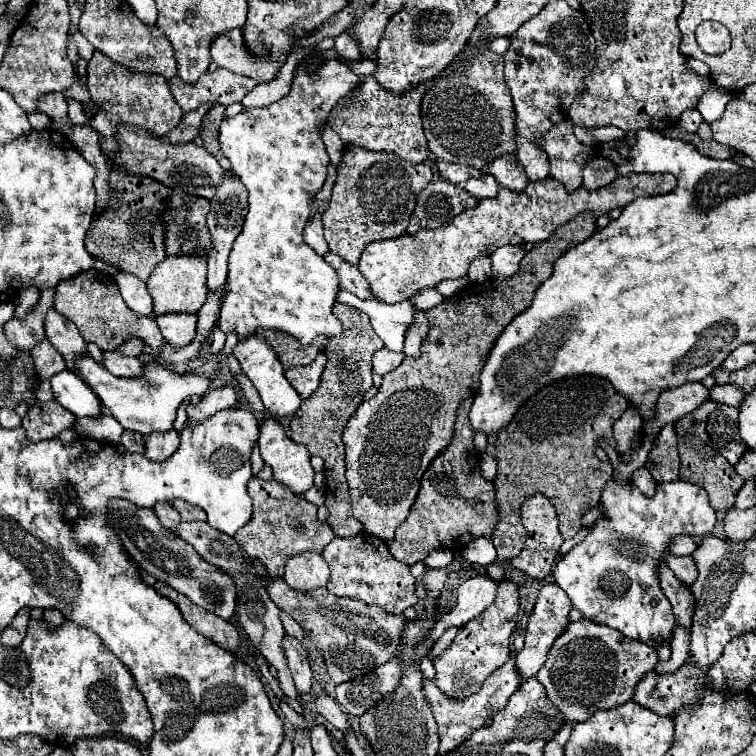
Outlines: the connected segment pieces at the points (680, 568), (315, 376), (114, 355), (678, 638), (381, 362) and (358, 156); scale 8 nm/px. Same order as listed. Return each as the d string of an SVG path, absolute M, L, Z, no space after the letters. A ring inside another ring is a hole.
M668 554L666 556L666 564L668 564L668 568L676 574L676 578L682 584L690 586L696 580L698 572L696 572L696 564L694 564L692 556L674 556L674 554Z
M320 352L312 364L302 366L302 368L286 370L286 378L298 390L298 394L306 400L318 388L318 382L320 382L320 376L324 372L324 366L326 366L326 354Z
M104 352L104 368L120 378L142 378L144 366L134 356L122 356L118 352Z
M680 624L674 626L670 650L672 650L672 656L668 662L662 662L662 672L674 672L682 666L682 662L690 658L690 630L688 628Z
M382 348L382 350L374 352L374 356L372 356L372 372L386 376L402 362L402 358L404 358L404 354L394 354L394 352Z
M348 146L344 150L342 162L338 164L338 176L334 182L330 206L322 216L324 238L328 242L330 252L338 254L348 264L356 266L362 250L370 242L398 238L400 234L404 234L408 228L410 214L414 212L416 198L430 184L430 180L432 180L432 168L426 162L424 164L410 164L410 162L398 158L396 154L390 154L390 152L368 152L368 150L358 148L358 146Z

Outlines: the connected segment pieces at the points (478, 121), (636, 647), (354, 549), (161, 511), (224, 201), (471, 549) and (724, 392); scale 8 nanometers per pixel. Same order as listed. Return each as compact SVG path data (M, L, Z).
M486 50L474 56L472 66L456 76L440 80L422 100L424 134L428 150L444 162L456 162L484 170L494 158L514 152L514 108L502 78L502 56Z
M582 618L570 622L570 626L554 640L548 660L536 678L566 720L584 722L596 710L614 708L632 700L636 684L646 672L654 670L656 664L658 654L654 648L634 642L614 628Z
M360 534L352 538L334 538L322 552L324 560L330 566L330 582L328 592L334 596L346 596L352 600L360 600L364 604L374 604L392 614L402 614L406 608L414 608L420 602L416 592L416 580L410 574L410 566L398 562L386 542L380 538Z
M158 502L158 506L154 506L154 512L156 512L158 520L162 522L162 526L166 526L172 532L176 532L176 528L182 522L182 518L180 518L178 510L170 502Z
M226 178L226 182L218 186L216 196L210 200L210 212L206 216L206 224L212 234L212 250L208 254L208 290L210 292L220 290L226 282L226 262L228 262L230 246L238 236L238 230L242 230L242 222L246 218L246 206L248 206L248 190L238 178Z
M476 538L462 550L462 556L476 566L488 566L496 560L496 548L490 538Z
M722 384L722 386L710 388L710 396L712 396L712 400L716 400L720 404L734 406L734 408L740 410L740 406L744 404L748 394L744 390L740 390L736 384Z

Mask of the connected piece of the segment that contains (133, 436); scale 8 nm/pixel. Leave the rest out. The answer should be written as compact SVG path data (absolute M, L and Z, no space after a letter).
M124 430L124 434L120 436L118 444L122 448L126 448L126 452L138 452L138 454L144 454L146 450L146 442L144 442L144 434L138 434L138 432L132 432L132 430Z

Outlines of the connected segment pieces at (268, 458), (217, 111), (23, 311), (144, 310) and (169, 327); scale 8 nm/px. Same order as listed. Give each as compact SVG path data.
M264 420L260 424L258 448L266 466L272 468L272 478L302 496L312 488L314 470L310 466L310 454L302 444L292 442L276 420Z
M214 106L210 112L206 112L202 126L200 126L200 138L202 138L202 146L214 156L218 158L218 162L222 164L224 170L230 170L230 162L222 156L222 152L218 150L218 122L222 122L224 118L224 108L222 106Z
M30 288L30 290L22 290L20 294L18 294L18 298L16 298L16 308L14 308L14 318L26 318L26 314L28 314L28 310L34 306L34 304L38 304L38 298L40 298L40 292L36 292L34 288Z
M120 272L116 276L116 282L118 282L120 294L122 294L124 302L128 304L128 308L132 308L134 312L144 314L144 316L153 316L152 298L146 290L146 284L140 278L136 278L134 274Z
M164 314L164 316L158 316L156 322L158 322L158 328L160 328L164 340L174 348L182 348L182 346L190 344L196 336L196 316Z

